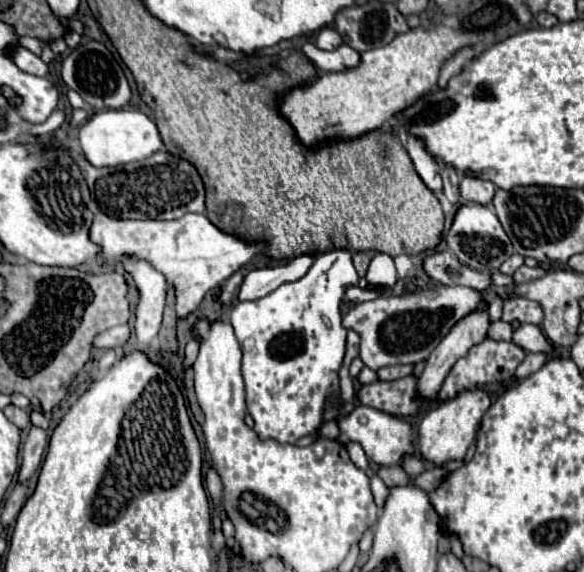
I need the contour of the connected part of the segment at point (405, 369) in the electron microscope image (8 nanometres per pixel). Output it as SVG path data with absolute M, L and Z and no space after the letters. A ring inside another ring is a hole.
M403 365L403 367L381 367L379 371L377 371L377 375L379 375L379 379L383 379L383 381L393 381L393 379L399 379L399 377L405 377L405 375L409 375L411 371L413 371L413 367L415 365Z

